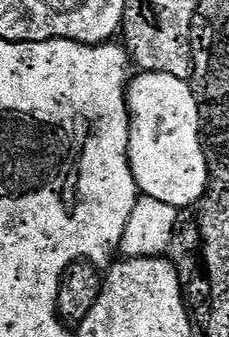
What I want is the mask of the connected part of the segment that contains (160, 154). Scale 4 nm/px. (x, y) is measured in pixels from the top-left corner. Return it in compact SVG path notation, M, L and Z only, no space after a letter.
M136 72L130 78L125 89L127 113L131 116L131 130L125 140L125 152L131 170L131 178L135 188L144 197L161 199L161 203L169 203L176 211L183 211L186 205L198 206L207 191L207 155L203 141L198 137L196 124L186 113L193 111L195 97L186 81L164 73Z

